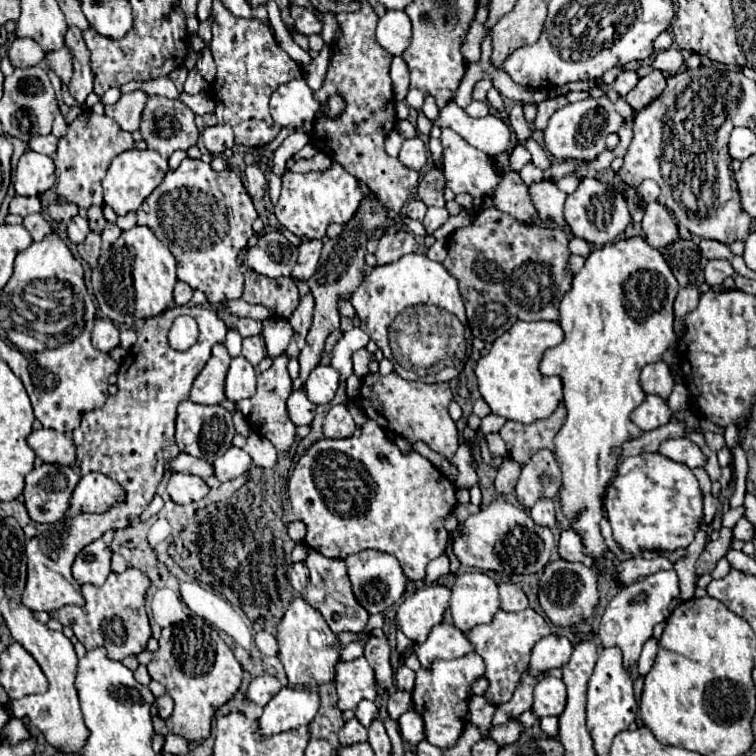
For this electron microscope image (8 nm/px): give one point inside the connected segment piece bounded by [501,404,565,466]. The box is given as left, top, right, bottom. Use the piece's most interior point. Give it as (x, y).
(522, 441)

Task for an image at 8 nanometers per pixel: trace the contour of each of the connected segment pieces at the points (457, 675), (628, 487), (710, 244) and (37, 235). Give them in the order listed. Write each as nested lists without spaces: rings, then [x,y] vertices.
[[[467,654],[461,660],[437,660],[431,670],[421,668],[417,672],[413,708],[423,716],[427,742],[445,750],[459,740],[469,710],[469,688],[477,678],[481,678],[481,672],[485,672],[485,664],[477,654]]]
[[[645,452],[627,456],[619,464],[617,476],[607,490],[605,512],[613,528],[613,538],[625,554],[645,550],[667,552],[687,548],[694,540],[703,518],[703,496],[697,478],[685,464]]]
[[[701,240],[699,248],[701,248],[701,252],[703,252],[705,258],[727,258],[727,260],[733,258],[729,246],[721,244],[717,240]]]
[[[41,212],[25,216],[23,226],[29,230],[29,234],[33,236],[33,240],[37,240],[37,242],[39,242],[39,240],[43,240],[45,236],[49,236],[49,234],[53,232],[51,224],[49,224],[49,222],[43,218],[43,214],[41,214]]]

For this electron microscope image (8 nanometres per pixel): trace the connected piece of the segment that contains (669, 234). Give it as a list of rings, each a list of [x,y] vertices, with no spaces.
[[[659,202],[649,204],[641,224],[643,224],[645,236],[647,236],[649,244],[653,244],[653,248],[665,248],[667,244],[673,244],[679,238],[679,228],[673,222],[671,212],[667,212],[667,208],[661,206]]]

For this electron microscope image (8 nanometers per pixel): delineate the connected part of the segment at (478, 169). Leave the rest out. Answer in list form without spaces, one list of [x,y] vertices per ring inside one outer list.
[[[451,128],[441,130],[441,144],[443,144],[443,172],[447,178],[447,186],[455,192],[467,192],[471,196],[493,196],[497,184],[501,182],[501,172],[493,164],[491,156],[485,156],[481,150],[467,144],[457,132]]]

